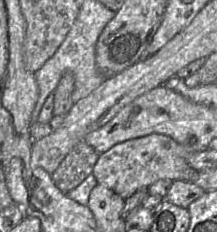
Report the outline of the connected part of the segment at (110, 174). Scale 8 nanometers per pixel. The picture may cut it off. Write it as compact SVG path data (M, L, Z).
M149 134L118 143L101 154L92 175L99 184L106 186L125 200L158 180L194 182L198 171L188 163L188 158L192 153L196 152L188 151L169 136Z

